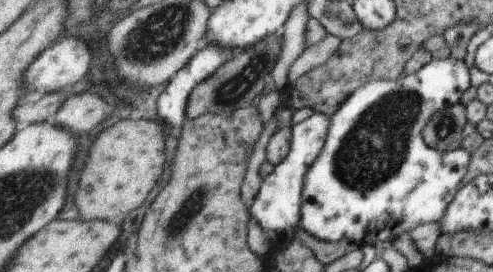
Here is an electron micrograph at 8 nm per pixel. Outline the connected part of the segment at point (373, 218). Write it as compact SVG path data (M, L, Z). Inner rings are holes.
M454 57L431 59L415 73L402 74L400 79L368 81L341 103L340 110L330 116L331 128L323 152L303 178L300 226L317 240L341 240L349 246L361 246L374 244L374 238L378 242L392 241L392 236L409 232L418 224L437 223L458 192L456 188L468 162L442 162L447 154L434 152L424 142L422 132L435 113L458 103L460 94L470 86L468 69L463 60Z

